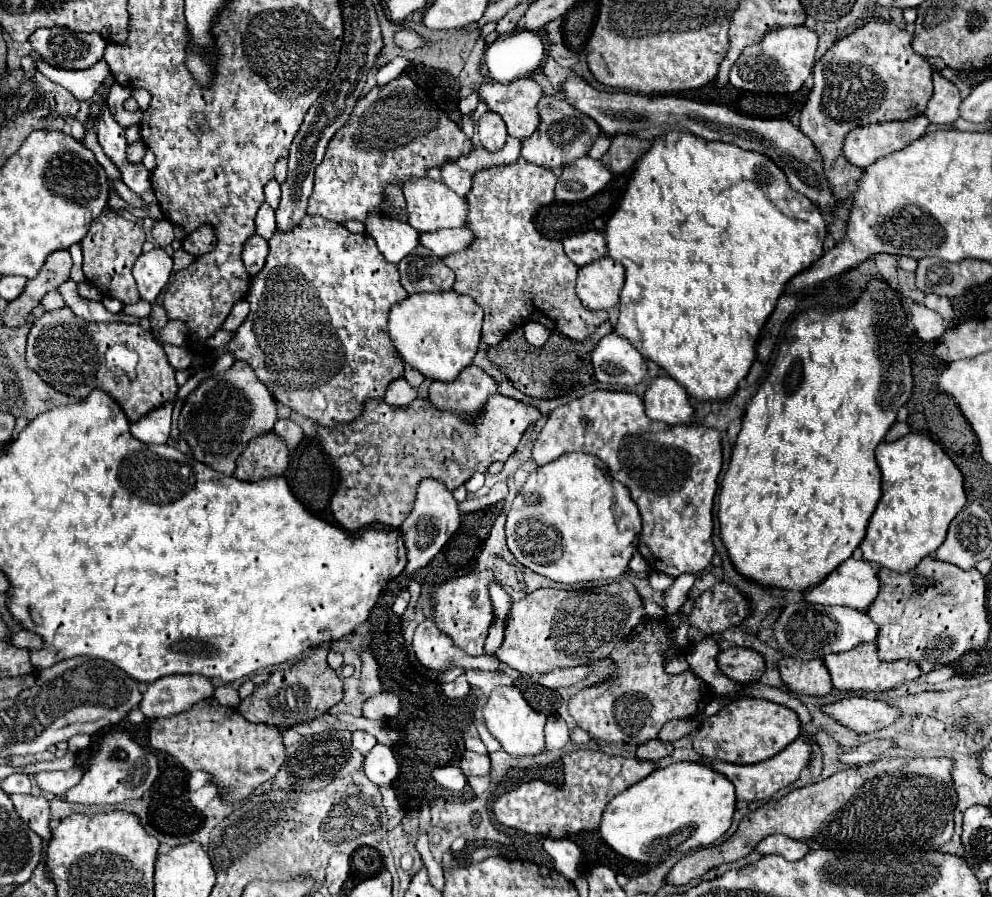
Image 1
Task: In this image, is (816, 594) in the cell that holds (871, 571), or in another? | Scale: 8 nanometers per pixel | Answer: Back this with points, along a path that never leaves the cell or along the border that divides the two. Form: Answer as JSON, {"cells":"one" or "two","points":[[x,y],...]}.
{"cells":"one","points":[[854,595]]}

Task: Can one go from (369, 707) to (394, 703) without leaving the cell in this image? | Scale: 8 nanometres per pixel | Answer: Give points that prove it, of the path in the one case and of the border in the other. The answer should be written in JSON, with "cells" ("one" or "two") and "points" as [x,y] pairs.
{"cells":"one","points":[[381,707]]}

